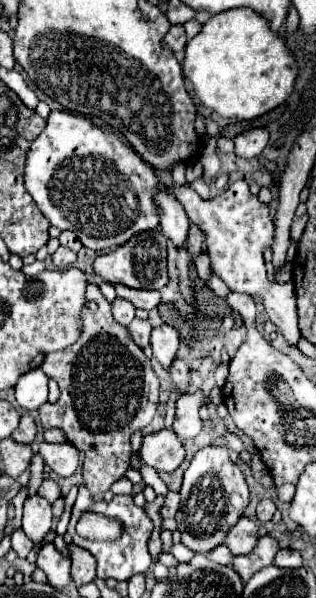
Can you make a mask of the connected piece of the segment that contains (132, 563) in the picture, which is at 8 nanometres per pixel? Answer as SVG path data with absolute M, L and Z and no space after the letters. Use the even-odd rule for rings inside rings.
M85 485L79 487L79 495L77 495L77 501L73 505L73 511L71 511L71 521L69 521L67 532L71 535L73 543L91 551L97 559L97 577L101 579L115 579L115 581L129 581L133 575L137 573L145 573L149 569L149 565L153 563L151 555L149 555L149 549L147 549L147 541L153 533L153 521L149 519L149 515L145 513L145 509L139 509L135 503L133 503L133 495L115 495L111 503L95 503L91 501L91 493ZM83 511L97 511L97 513L103 513L107 517L115 517L115 519L121 519L123 521L123 537L117 545L103 545L99 541L85 541L79 537L75 526L77 519L81 517Z

